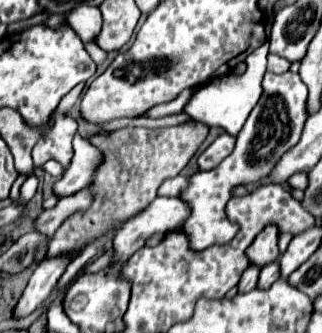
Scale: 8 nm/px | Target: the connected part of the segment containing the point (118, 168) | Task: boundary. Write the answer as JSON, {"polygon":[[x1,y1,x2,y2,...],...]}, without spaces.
{"polygon":[[190,119,186,123,166,129,138,127,138,141,134,141,132,145,130,141,124,141,126,139,124,133,122,139,120,135,116,137,116,133,98,133,88,137,90,145,102,149,102,163,98,165,96,175,90,183,90,191,94,197,92,205,82,213,76,211,60,225,60,229,48,243,46,257,52,257,54,253,66,253,66,249,84,249,104,231,120,227,124,221,140,213,146,205,150,205,150,201,156,199,156,189,160,187,160,183,168,177,176,177,186,167,190,157,204,143,206,135,208,127,200,121]]}

